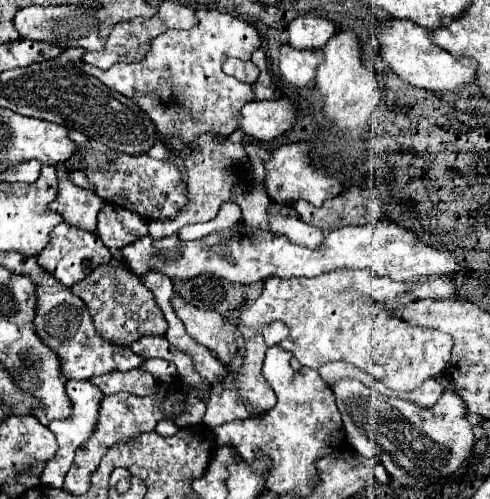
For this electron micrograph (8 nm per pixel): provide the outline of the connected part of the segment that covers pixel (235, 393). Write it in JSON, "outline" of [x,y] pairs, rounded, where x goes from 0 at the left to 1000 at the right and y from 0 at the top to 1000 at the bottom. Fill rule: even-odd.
{"outline":[[[688,539],[688,543],[671,543],[659,551],[635,555],[635,559],[614,555],[614,559],[549,559],[549,563],[541,563],[533,595],[480,639],[484,659],[500,671],[500,695],[504,695],[500,735],[492,735],[492,760],[484,760],[484,768],[476,768],[476,760],[463,756],[455,768],[443,768],[435,776],[435,792],[427,796],[414,848],[435,860],[435,856],[467,848],[476,840],[504,840],[504,832],[516,816],[533,816],[537,824],[549,824],[553,816],[561,816],[565,792],[533,752],[537,715],[549,699],[537,671],[533,671],[533,659],[557,643],[573,643],[590,655],[590,671],[573,683],[573,695],[582,703],[594,703],[618,735],[651,739],[655,731],[676,727],[676,723],[704,723],[704,727],[720,727],[724,735],[749,743],[757,756],[782,764],[802,784],[843,784],[863,764],[904,747],[908,727],[920,719],[924,679],[916,679],[916,671],[900,671],[896,663],[835,655],[831,647],[818,647],[810,635],[802,635],[798,619],[806,611],[827,611],[827,607],[839,607],[843,599],[871,599],[871,595],[880,595],[880,599],[933,599],[933,603],[945,599],[924,583],[924,571],[916,567],[916,559],[904,559],[904,555],[876,559],[867,571],[851,575],[843,567],[806,567],[798,559],[761,551],[757,543]],[[769,595],[778,595],[782,615],[769,611]]]}

